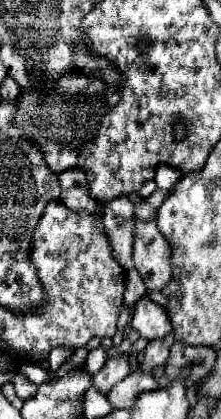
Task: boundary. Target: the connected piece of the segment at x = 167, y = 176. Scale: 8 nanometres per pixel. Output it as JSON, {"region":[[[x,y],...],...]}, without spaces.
{"region":[[[159,164],[157,166],[157,172],[155,172],[155,184],[163,190],[169,190],[173,188],[173,184],[181,178],[181,174],[173,168],[173,166],[167,166],[167,164]]]}

